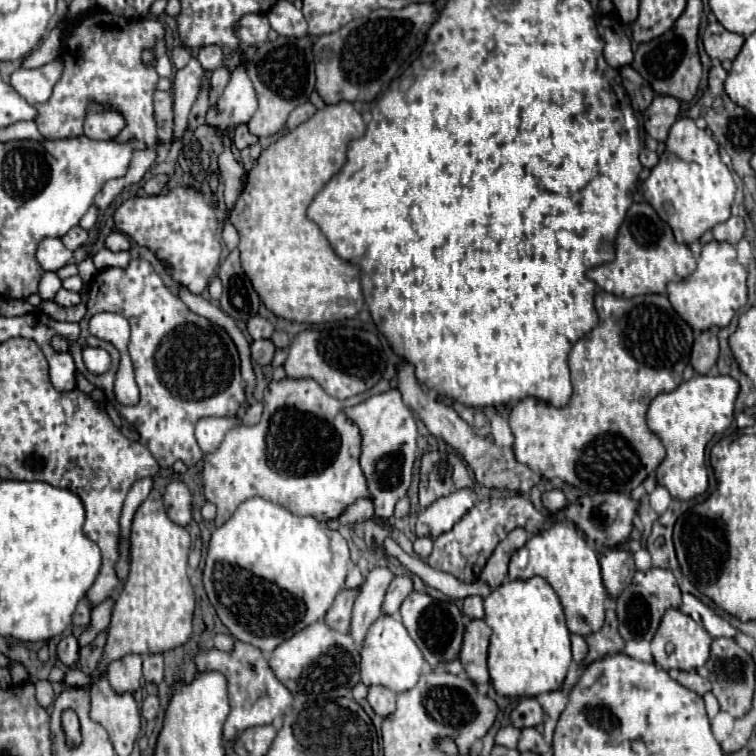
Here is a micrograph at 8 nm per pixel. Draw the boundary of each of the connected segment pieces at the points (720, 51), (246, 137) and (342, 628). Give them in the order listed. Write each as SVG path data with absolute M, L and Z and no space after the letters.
M711 21L703 33L703 45L711 59L733 61L743 47L743 37L727 31L719 21Z
M245 123L235 127L235 131L233 131L233 143L235 143L237 149L245 149L247 145L251 145L255 141L257 141L257 137L253 133L249 133L249 129L247 129Z
M341 591L341 593L335 597L331 609L329 609L327 615L325 615L325 623L327 623L331 629L335 629L335 631L339 631L339 633L347 633L355 597L357 597L357 591Z

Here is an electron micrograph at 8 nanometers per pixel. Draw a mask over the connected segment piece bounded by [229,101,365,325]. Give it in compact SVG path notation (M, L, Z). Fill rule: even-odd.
M341 101L337 105L327 105L319 109L309 121L281 135L259 155L257 163L247 173L245 189L241 191L233 209L229 211L229 221L233 223L241 239L241 267L245 275L251 279L253 289L261 297L261 303L281 319L317 325L325 321L351 319L363 307L359 269L347 261L341 261L331 249L327 237L321 233L319 225L309 221L305 215L305 209L313 201L317 191L345 165L349 141L361 137L363 133L365 123L351 103Z

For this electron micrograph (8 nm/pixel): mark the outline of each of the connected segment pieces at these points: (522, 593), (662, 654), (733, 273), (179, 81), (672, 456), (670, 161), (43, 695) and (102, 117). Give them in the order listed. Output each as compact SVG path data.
M543 577L505 581L485 597L485 623L493 629L489 645L489 677L497 695L537 697L563 685L571 663L571 643L563 607Z
M667 609L665 617L651 641L651 649L653 649L653 659L661 669L689 671L689 669L699 669L707 663L711 643L713 643L713 637L707 633L707 629L701 623L693 621L681 609Z
M711 241L703 245L703 251L697 259L697 269L685 279L667 285L667 297L677 311L677 315L691 325L695 333L727 327L735 317L737 309L747 303L747 269L735 261L735 247L729 243Z
M191 57L191 61L179 69L175 73L175 81L173 81L173 89L175 89L175 97L173 97L173 111L175 111L175 135L181 137L185 131L185 123L189 117L189 109L193 105L193 101L199 95L199 87L201 87L201 77L205 75L201 63Z
M695 375L683 381L675 391L657 395L647 411L649 429L663 441L667 455L657 467L657 483L663 485L671 497L679 501L689 501L709 487L709 477L705 469L705 447L715 433L729 427L733 419L733 403L739 391L739 383L729 375Z
M679 117L675 121L669 131L665 153L641 185L643 197L657 211L657 215L669 223L675 241L683 245L691 245L705 231L731 217L735 191L737 185L729 167L721 163L717 143L689 117Z
M37 681L35 683L35 689L37 689L37 701L43 705L43 707L49 707L55 699L55 693L53 693L53 687L49 681Z
M91 105L91 111L85 121L85 135L89 139L111 139L125 127L125 119L119 113L105 111L97 105Z

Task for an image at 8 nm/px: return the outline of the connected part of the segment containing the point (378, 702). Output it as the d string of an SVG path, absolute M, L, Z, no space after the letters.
M371 685L371 687L369 687L367 701L369 701L369 705L373 707L373 711L375 711L377 715L381 715L381 717L387 717L389 713L393 713L393 709L395 709L395 699L397 699L397 695L395 695L393 691L381 687L381 685L377 685L377 687Z

